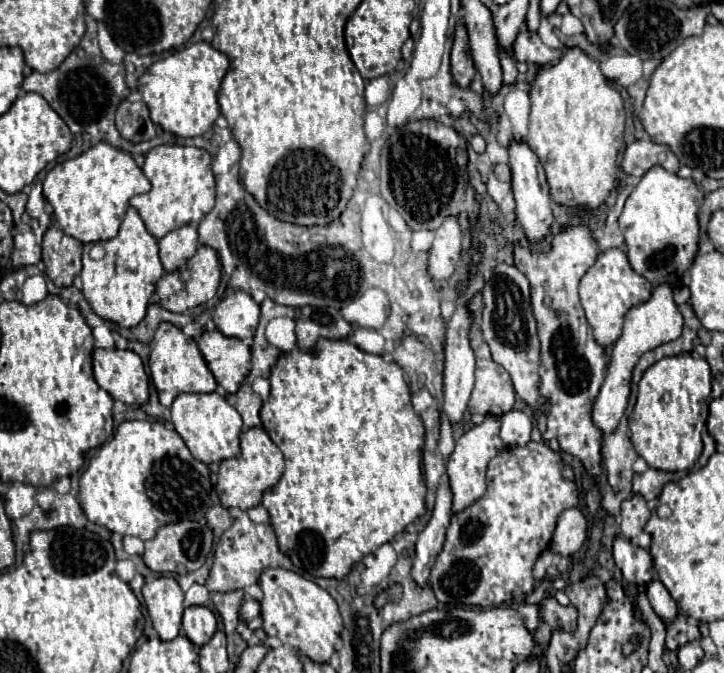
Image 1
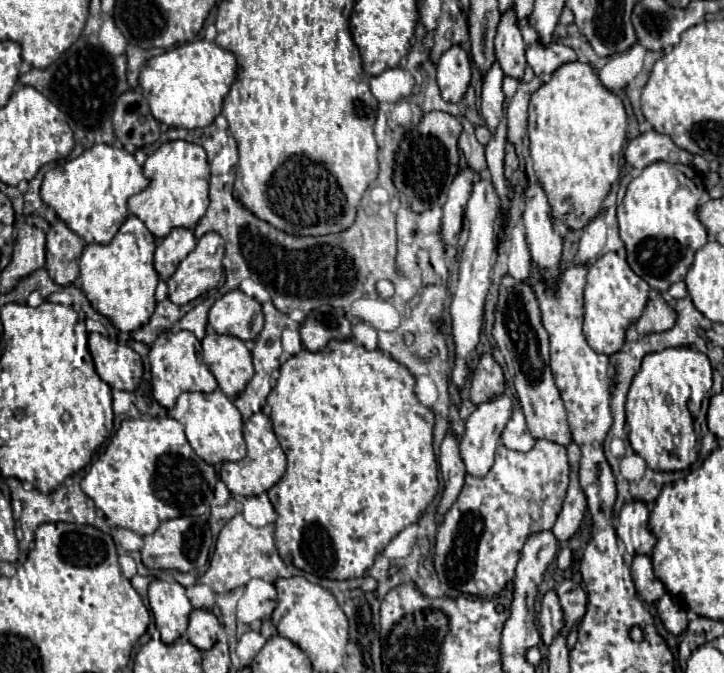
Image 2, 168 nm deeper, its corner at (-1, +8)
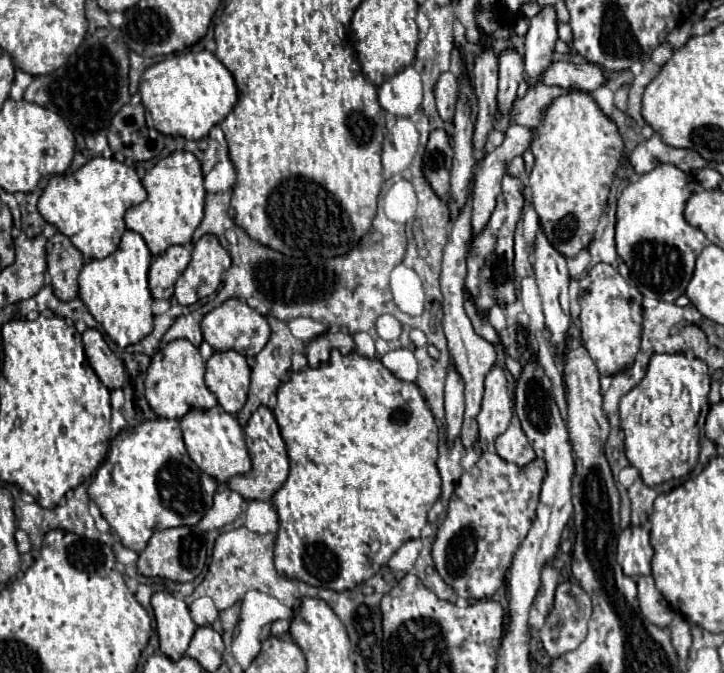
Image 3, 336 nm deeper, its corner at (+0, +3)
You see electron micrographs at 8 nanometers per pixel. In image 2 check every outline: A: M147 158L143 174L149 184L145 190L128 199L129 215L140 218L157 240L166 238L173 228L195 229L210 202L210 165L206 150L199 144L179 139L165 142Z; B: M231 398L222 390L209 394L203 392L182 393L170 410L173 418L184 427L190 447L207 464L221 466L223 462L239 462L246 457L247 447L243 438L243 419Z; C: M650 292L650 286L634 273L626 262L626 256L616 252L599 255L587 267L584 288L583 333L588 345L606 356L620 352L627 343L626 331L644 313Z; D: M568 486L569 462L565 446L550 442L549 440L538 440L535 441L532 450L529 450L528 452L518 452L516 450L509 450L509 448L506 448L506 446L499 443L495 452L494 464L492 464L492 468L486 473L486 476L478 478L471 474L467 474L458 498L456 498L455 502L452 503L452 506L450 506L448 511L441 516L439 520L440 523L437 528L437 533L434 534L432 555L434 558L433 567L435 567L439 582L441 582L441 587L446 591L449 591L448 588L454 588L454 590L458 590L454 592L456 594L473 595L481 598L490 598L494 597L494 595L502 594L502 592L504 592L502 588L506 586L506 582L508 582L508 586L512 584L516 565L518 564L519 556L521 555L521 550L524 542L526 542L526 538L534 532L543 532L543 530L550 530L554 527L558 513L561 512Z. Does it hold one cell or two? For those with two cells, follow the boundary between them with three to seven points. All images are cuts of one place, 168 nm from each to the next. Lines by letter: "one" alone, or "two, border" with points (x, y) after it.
A: one
B: one
C: one
D: one

